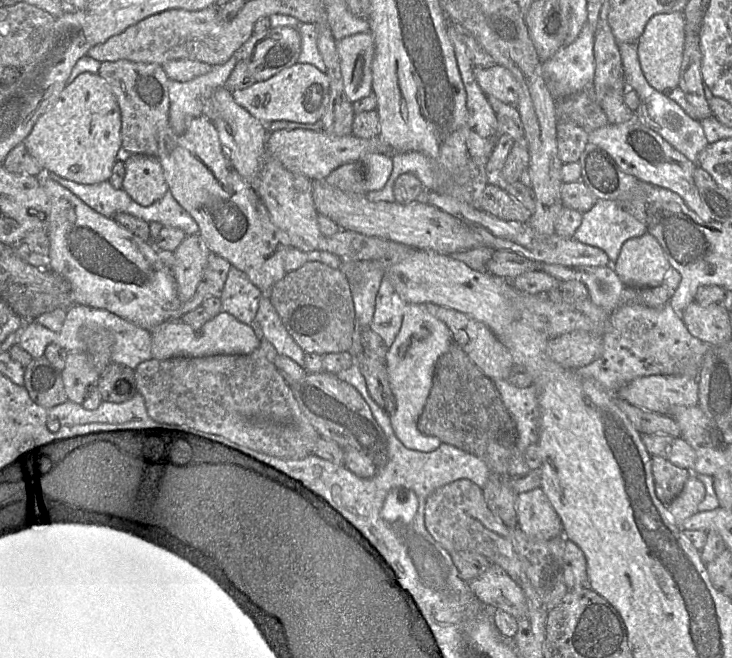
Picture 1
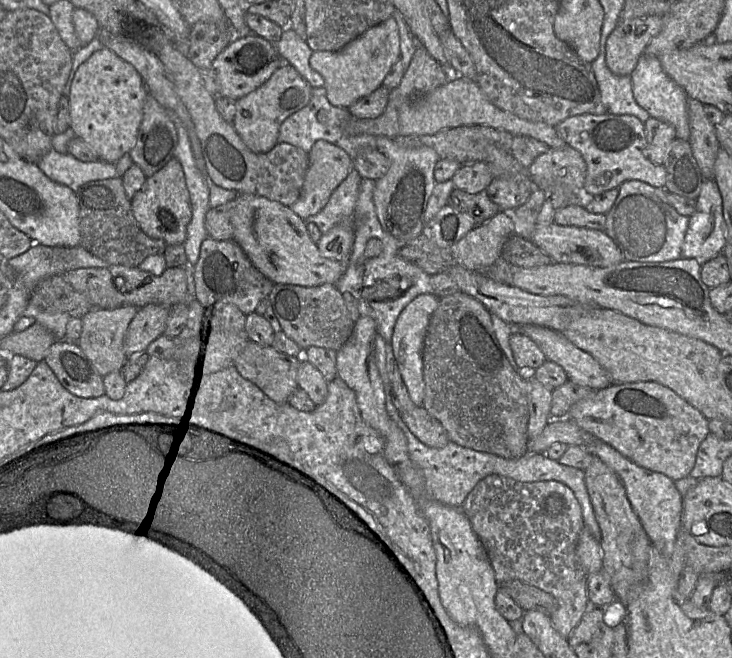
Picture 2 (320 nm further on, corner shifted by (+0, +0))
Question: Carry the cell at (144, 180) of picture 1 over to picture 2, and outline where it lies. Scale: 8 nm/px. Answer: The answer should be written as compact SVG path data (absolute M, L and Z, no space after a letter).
M172 157L160 170L146 178L143 186L134 194L131 200L131 208L136 222L146 235L162 240L166 245L183 245L192 212L183 169L176 158Z

